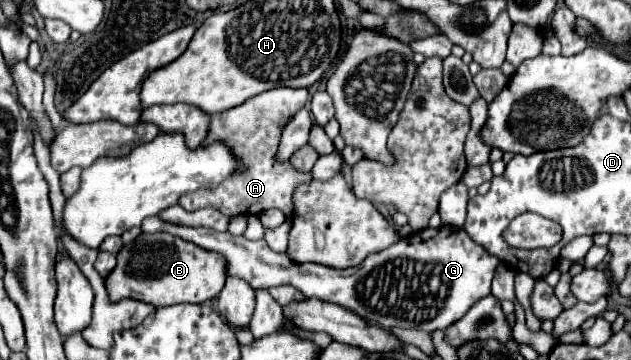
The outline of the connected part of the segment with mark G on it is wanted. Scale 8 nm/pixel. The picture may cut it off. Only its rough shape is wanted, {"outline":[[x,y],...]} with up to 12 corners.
{"outline":[[147,217],[219,253],[253,289],[385,329],[433,333],[491,293],[497,257],[463,227],[427,227],[357,269],[293,263],[265,239]]}

